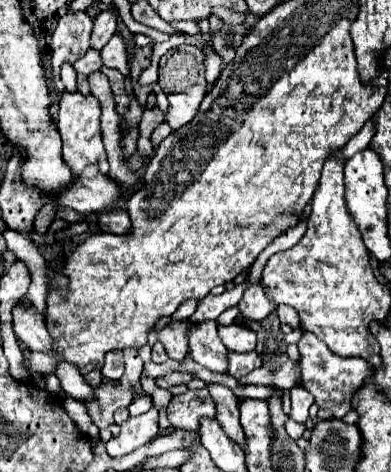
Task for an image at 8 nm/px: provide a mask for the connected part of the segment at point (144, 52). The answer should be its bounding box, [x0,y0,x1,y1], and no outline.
[127,45,151,81]

